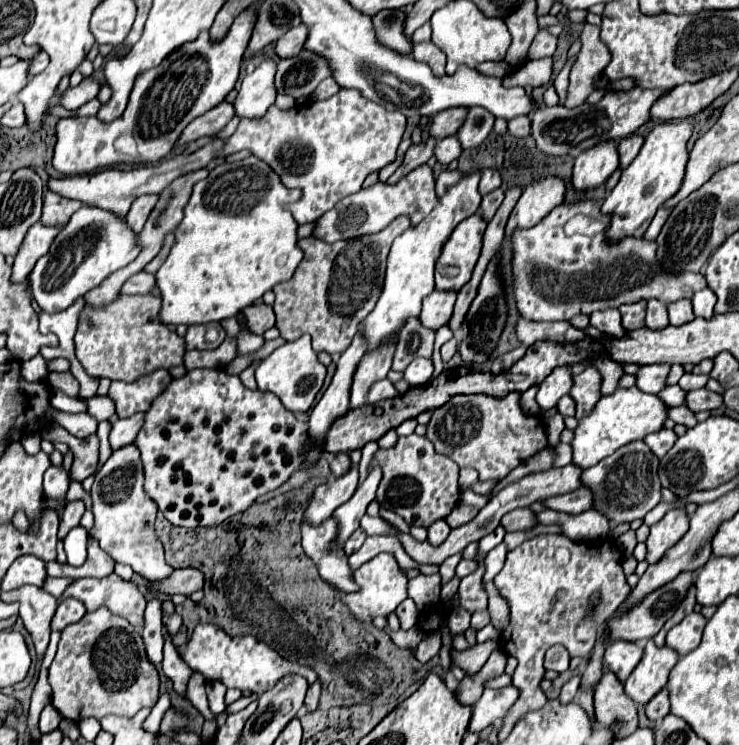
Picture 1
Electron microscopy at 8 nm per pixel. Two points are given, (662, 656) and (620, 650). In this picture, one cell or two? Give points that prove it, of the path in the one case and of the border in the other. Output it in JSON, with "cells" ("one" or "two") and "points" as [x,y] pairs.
{"cells":"two","points":[[623,682],[626,681],[628,677],[630,677],[632,671],[636,669],[638,663],[640,663],[640,661],[642,660],[645,647],[644,641]]}

